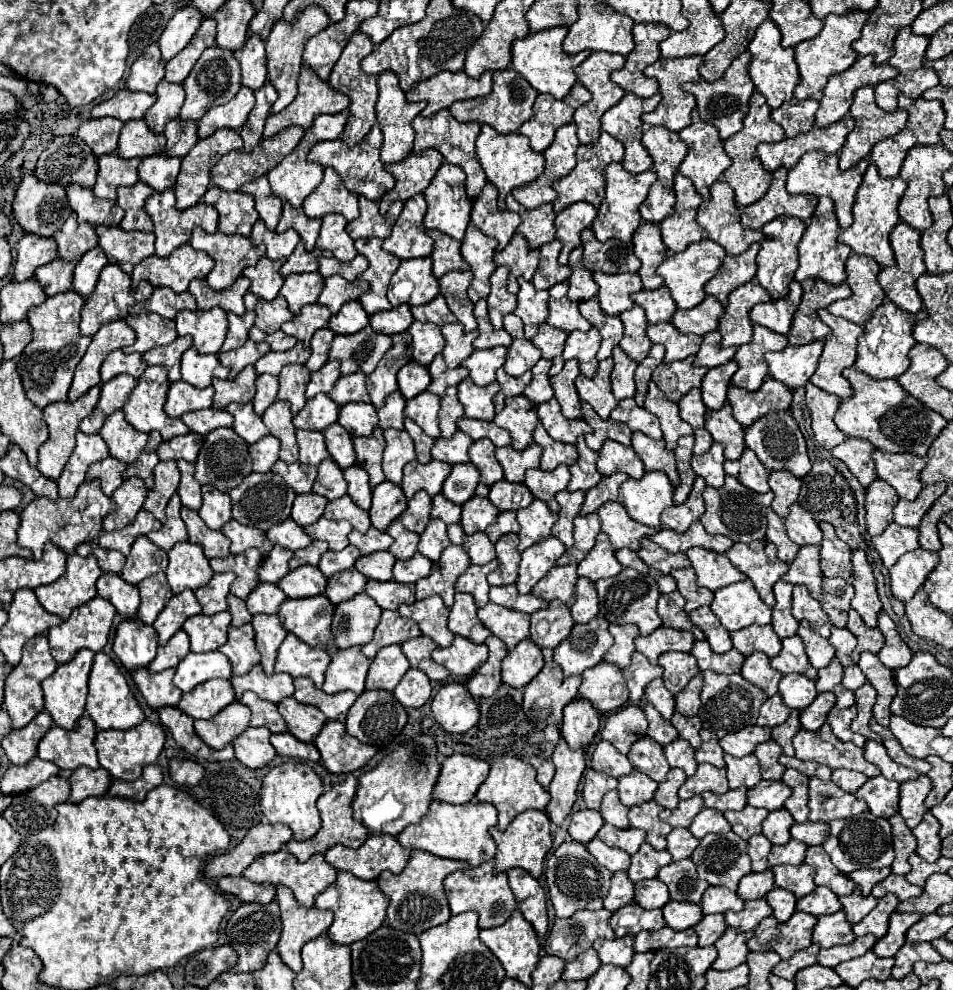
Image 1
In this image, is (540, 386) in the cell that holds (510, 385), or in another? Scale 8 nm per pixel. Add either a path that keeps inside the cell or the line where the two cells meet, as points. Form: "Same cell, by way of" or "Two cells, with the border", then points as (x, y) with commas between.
Two cells, with the border (523, 394), (524, 390), (530, 385), (530, 382), (532, 381), (533, 374), (531, 371)

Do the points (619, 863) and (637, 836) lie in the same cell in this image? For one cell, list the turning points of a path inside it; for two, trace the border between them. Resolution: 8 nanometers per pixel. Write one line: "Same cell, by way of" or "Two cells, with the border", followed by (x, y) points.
Two cells, with the border (597, 837), (600, 838), (602, 842), (605, 842), (608, 846), (623, 850), (625, 853), (631, 855)

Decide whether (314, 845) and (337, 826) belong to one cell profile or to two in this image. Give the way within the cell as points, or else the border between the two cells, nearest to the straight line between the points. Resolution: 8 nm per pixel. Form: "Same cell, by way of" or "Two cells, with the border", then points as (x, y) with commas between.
Same cell, by way of (326, 833)

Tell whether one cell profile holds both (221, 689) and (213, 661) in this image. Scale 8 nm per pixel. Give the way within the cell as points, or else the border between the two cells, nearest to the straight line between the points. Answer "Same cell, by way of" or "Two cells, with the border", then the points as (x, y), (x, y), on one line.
Two cells, with the border (183, 693), (194, 691), (194, 688), (197, 688), (200, 684), (206, 683), (207, 681), (213, 679), (231, 679)

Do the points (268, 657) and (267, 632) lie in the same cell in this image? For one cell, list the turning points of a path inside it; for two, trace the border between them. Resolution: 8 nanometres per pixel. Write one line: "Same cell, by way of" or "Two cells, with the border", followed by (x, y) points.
Same cell, by way of (268, 645)

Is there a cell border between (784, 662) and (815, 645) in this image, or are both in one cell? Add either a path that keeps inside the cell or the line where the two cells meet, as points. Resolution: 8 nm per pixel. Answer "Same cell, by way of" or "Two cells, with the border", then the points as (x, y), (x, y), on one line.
Two cells, with the border (797, 635), (800, 636), (800, 638), (802, 638), (803, 640), (805, 646), (805, 653), (806, 656), (808, 656), (810, 664), (818, 671)

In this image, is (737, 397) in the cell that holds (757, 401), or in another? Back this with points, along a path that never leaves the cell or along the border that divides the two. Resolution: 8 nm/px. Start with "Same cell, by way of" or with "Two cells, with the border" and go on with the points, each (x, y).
Same cell, by way of (747, 398)

